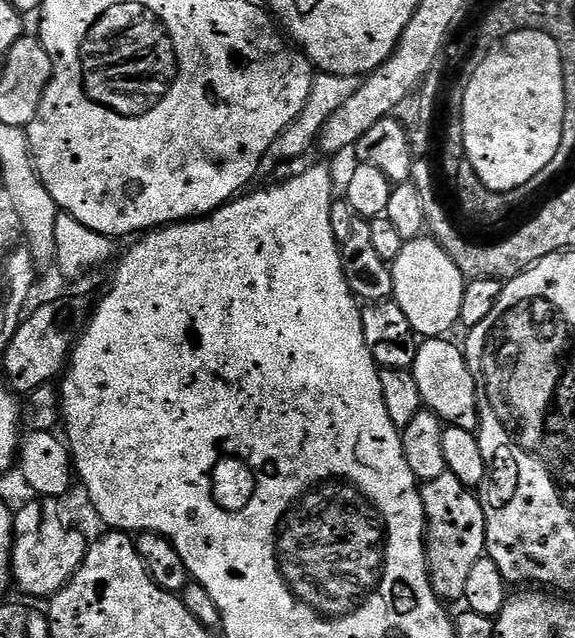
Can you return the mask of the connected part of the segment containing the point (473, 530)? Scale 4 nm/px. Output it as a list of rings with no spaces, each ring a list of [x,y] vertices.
[[[445,472],[439,479],[431,479],[421,485],[421,502],[425,508],[425,561],[429,565],[429,578],[435,595],[442,602],[460,602],[467,591],[467,575],[479,563],[485,552],[485,516],[481,506],[480,496],[474,490],[467,488],[455,475]]]

